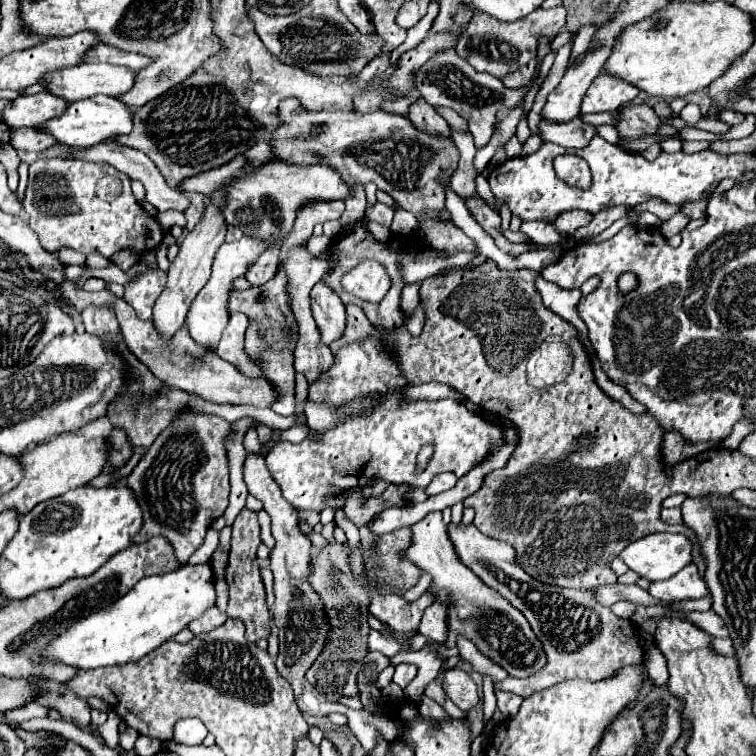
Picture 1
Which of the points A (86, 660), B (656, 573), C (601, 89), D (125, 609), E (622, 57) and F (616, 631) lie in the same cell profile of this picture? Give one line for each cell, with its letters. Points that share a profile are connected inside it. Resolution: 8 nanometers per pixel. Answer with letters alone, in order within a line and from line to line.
A D
B
C
E
F

